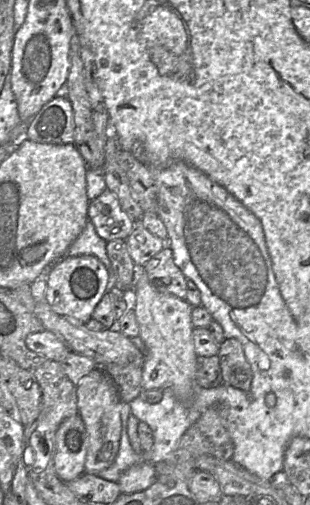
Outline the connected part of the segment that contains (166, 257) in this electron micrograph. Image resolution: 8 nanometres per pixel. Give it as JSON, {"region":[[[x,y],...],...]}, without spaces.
{"region":[[[163,248],[142,265],[149,281],[159,291],[186,299],[187,279],[174,264],[172,251]]]}

